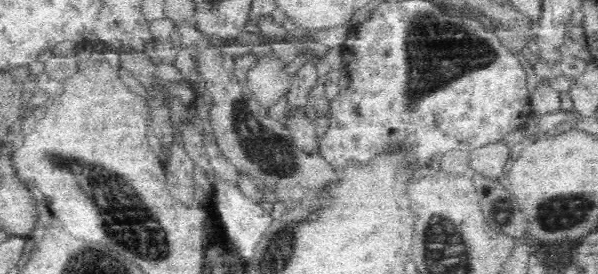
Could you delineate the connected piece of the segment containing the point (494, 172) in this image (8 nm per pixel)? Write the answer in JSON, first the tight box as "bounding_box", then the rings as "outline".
{"bounding_box":[468,143,510,180],"outline":[[[502,143],[484,145],[468,153],[468,167],[486,179],[498,180],[496,177],[500,177],[500,169],[504,169],[506,161],[509,161],[508,153],[510,149]]]}

